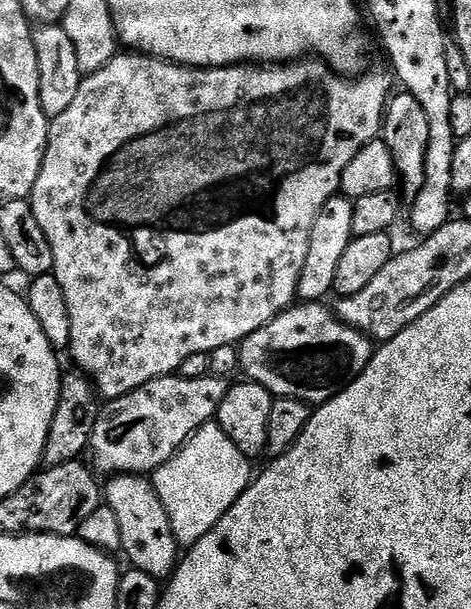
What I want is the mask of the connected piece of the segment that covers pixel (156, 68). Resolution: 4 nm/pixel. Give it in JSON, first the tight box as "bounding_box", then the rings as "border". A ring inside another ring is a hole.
{"bounding_box":[30,52,393,400],"border":[[[119,52],[105,68],[101,68],[95,74],[86,75],[83,83],[77,88],[77,97],[61,116],[50,119],[47,131],[47,151],[43,157],[43,167],[37,176],[37,184],[33,184],[33,192],[30,196],[30,204],[33,208],[33,216],[37,216],[37,224],[45,232],[49,240],[49,248],[53,248],[53,272],[57,276],[57,284],[61,284],[61,289],[65,291],[65,300],[69,304],[69,321],[73,327],[73,336],[69,347],[69,355],[76,362],[78,373],[91,381],[95,388],[95,393],[100,399],[110,400],[120,398],[145,384],[149,380],[158,378],[172,377],[179,369],[181,364],[189,356],[198,354],[210,355],[211,351],[222,346],[234,346],[248,338],[257,328],[265,328],[279,315],[282,310],[287,310],[296,301],[299,292],[299,281],[301,280],[301,268],[305,268],[305,255],[309,253],[309,232],[313,232],[313,220],[317,220],[317,212],[321,212],[325,200],[336,197],[340,193],[339,185],[341,176],[345,168],[349,168],[349,160],[361,152],[369,143],[376,141],[380,137],[383,129],[383,115],[387,112],[387,104],[392,97],[393,78],[386,69],[371,70],[358,76],[344,76],[336,74],[326,62],[322,60],[296,60],[294,62],[284,62],[282,64],[240,64],[238,66],[180,66],[178,62],[164,62],[162,58],[152,58],[150,54],[138,52]]]}

